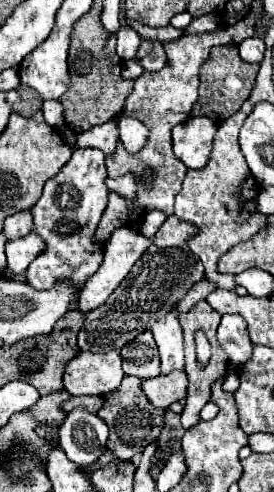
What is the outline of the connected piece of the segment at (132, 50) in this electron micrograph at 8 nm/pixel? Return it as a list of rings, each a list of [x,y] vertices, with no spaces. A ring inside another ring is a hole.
[[[121,28],[117,32],[117,54],[123,60],[133,60],[139,48],[139,34],[133,28]]]

